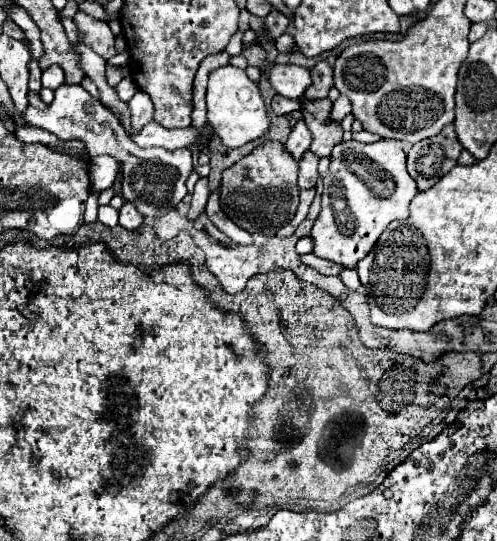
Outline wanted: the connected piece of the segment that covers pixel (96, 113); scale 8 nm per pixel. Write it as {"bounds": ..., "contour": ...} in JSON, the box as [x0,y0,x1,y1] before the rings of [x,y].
{"bounds":[20,84,194,218],"contour":[[[64,84],[64,86],[60,86],[56,90],[56,98],[54,98],[54,102],[46,110],[38,110],[38,108],[30,106],[20,116],[24,120],[28,120],[30,124],[40,126],[40,128],[56,134],[62,140],[82,140],[82,142],[86,142],[90,158],[110,154],[116,160],[124,162],[126,170],[124,170],[124,182],[122,182],[122,196],[124,196],[124,200],[132,202],[138,208],[138,212],[142,212],[146,218],[152,218],[152,216],[158,218],[158,216],[162,216],[164,208],[166,210],[168,208],[176,208],[180,204],[180,200],[186,196],[186,180],[188,180],[188,176],[194,170],[192,152],[186,150],[186,148],[182,148],[178,152],[166,152],[162,148],[138,148],[130,140],[130,136],[126,132],[122,132],[122,126],[118,124],[116,116],[110,110],[106,110],[98,100],[94,100],[82,86],[68,86],[68,84]]]}

